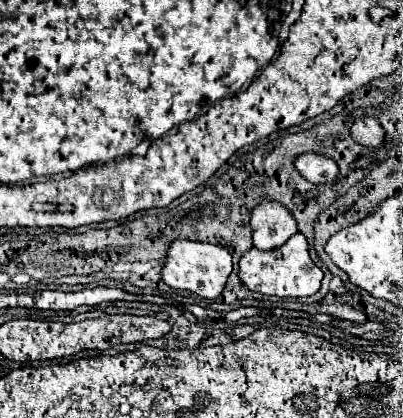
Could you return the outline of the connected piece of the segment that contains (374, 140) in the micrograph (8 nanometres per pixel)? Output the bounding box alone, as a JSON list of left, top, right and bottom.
[350,118,384,148]

